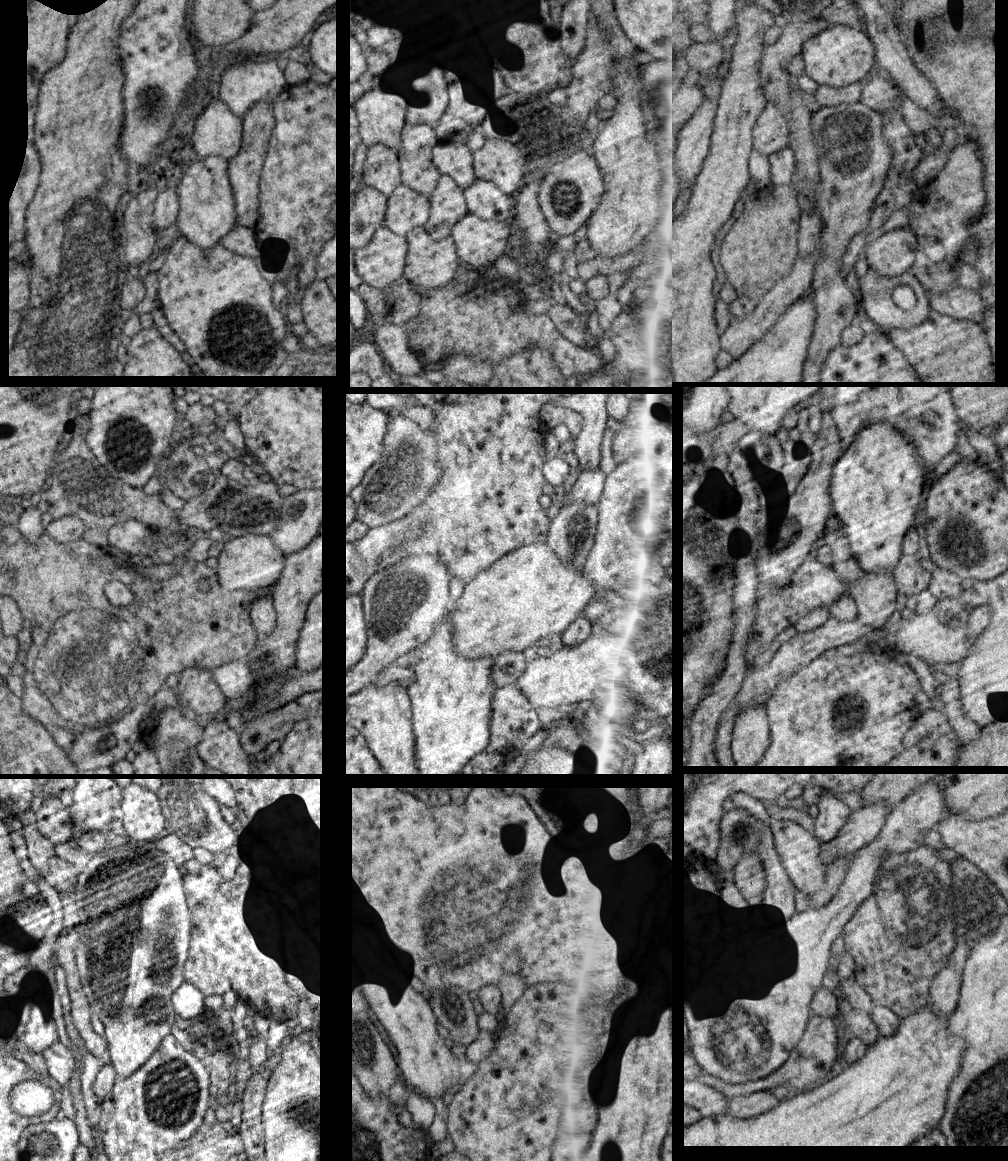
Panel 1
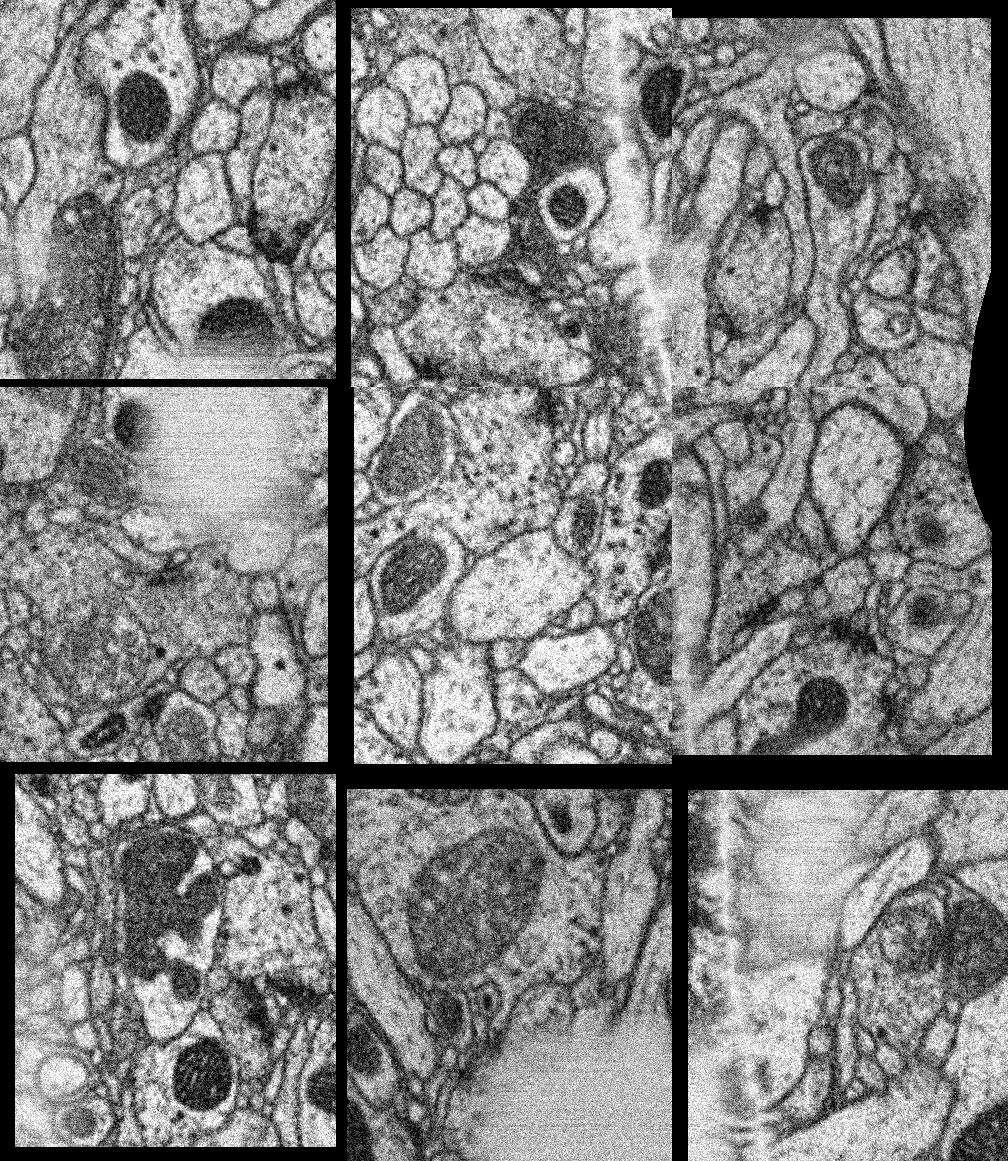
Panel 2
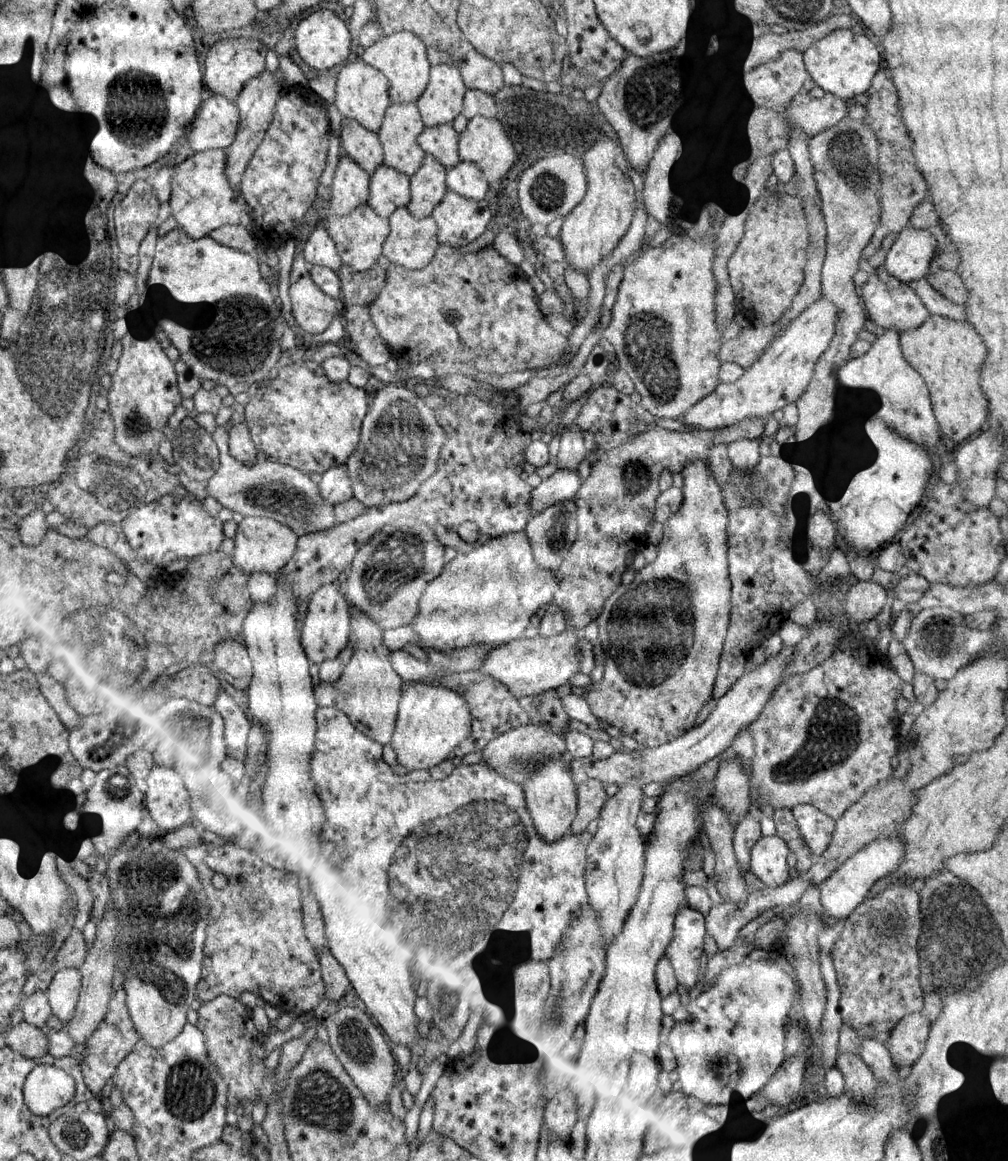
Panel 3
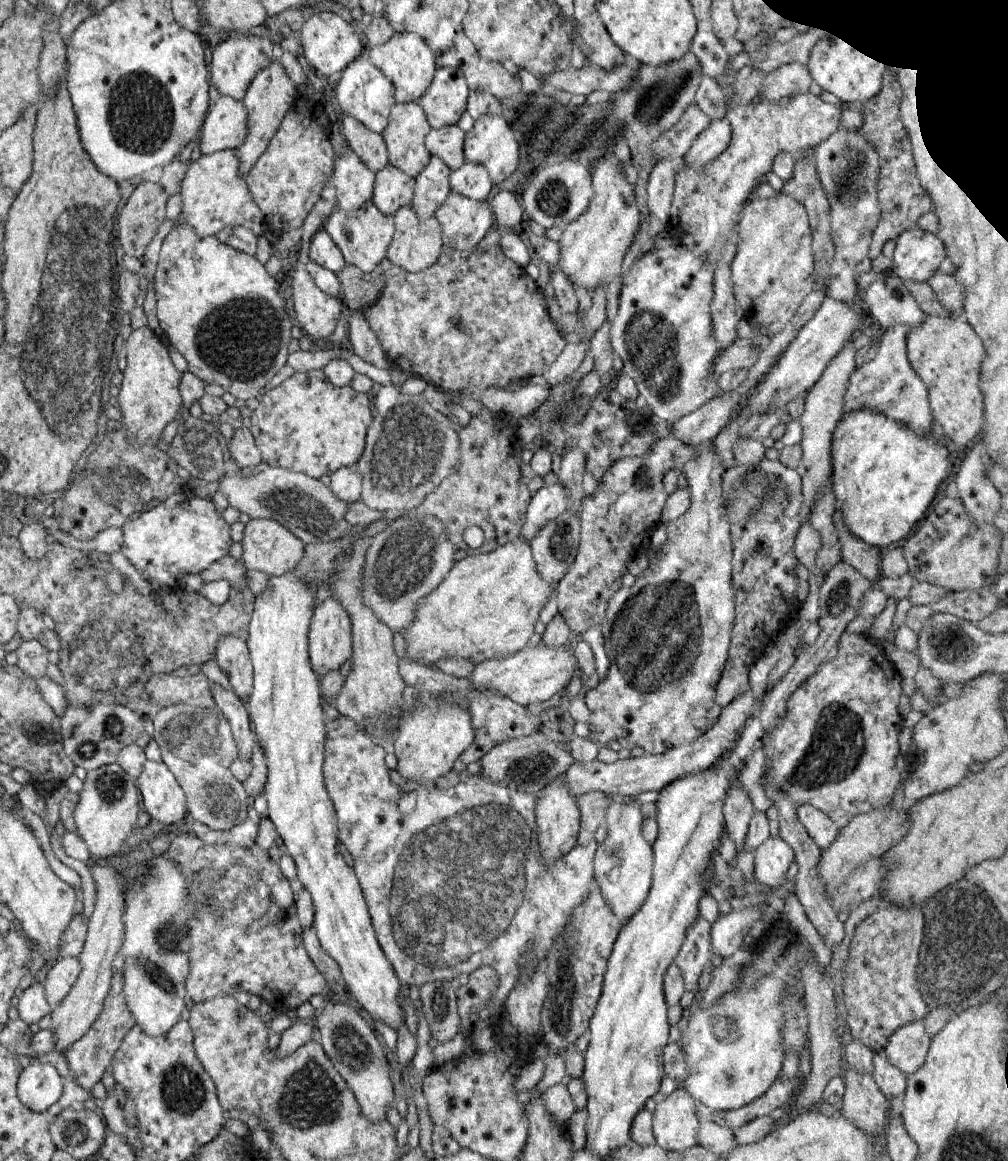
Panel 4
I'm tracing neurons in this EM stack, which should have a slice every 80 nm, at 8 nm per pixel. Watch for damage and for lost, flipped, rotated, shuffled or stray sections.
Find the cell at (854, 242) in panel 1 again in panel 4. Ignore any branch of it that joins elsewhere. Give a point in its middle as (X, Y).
(901, 201)

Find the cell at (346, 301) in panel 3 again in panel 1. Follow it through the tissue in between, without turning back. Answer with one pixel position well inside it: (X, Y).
(398, 304)

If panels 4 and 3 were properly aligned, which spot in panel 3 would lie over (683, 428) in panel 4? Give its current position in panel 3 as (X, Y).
(678, 424)

